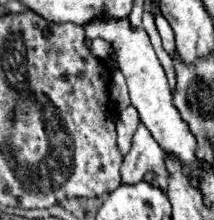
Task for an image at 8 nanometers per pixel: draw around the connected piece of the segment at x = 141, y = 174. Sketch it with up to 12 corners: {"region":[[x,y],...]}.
{"region":[[138,125],[124,155],[122,183],[154,177],[164,189],[164,151]]}

